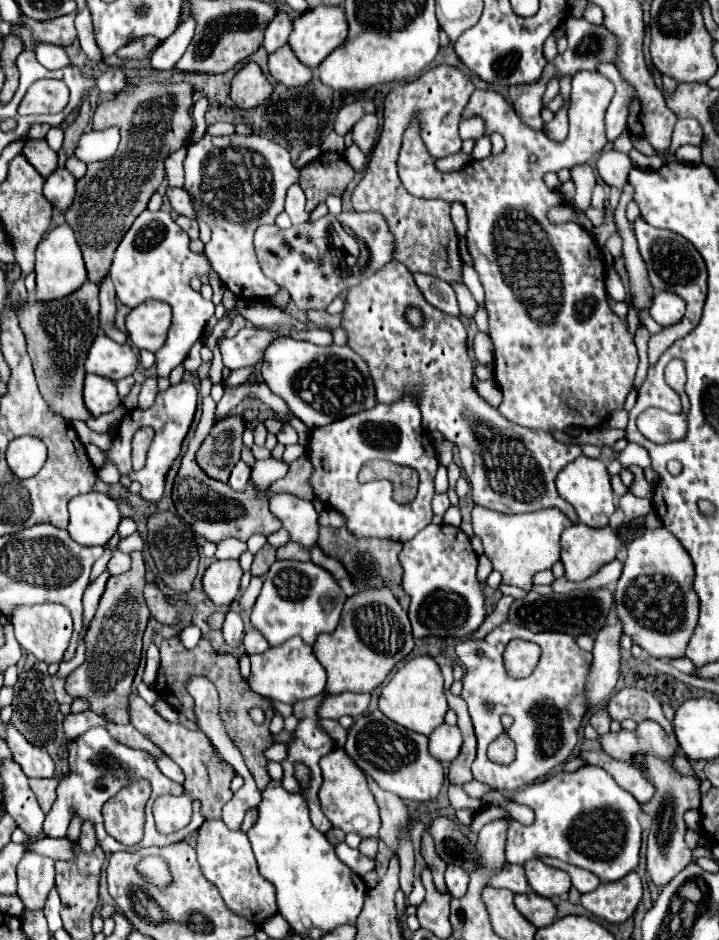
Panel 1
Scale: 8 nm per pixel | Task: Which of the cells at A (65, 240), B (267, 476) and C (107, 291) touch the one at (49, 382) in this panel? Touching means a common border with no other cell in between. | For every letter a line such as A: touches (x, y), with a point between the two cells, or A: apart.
A: touches (63, 296)
B: apart
C: touches (99, 308)

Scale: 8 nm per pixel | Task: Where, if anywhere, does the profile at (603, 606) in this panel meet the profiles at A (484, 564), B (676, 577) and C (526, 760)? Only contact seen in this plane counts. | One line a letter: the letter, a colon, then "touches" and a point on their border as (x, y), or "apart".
A: apart
B: touches (613, 600)
C: touches (539, 631)

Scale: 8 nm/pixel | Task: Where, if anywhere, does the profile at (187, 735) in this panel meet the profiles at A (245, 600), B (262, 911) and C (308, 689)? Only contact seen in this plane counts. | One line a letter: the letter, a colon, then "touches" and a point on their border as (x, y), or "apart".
A: apart
B: touches (212, 819)
C: apart

